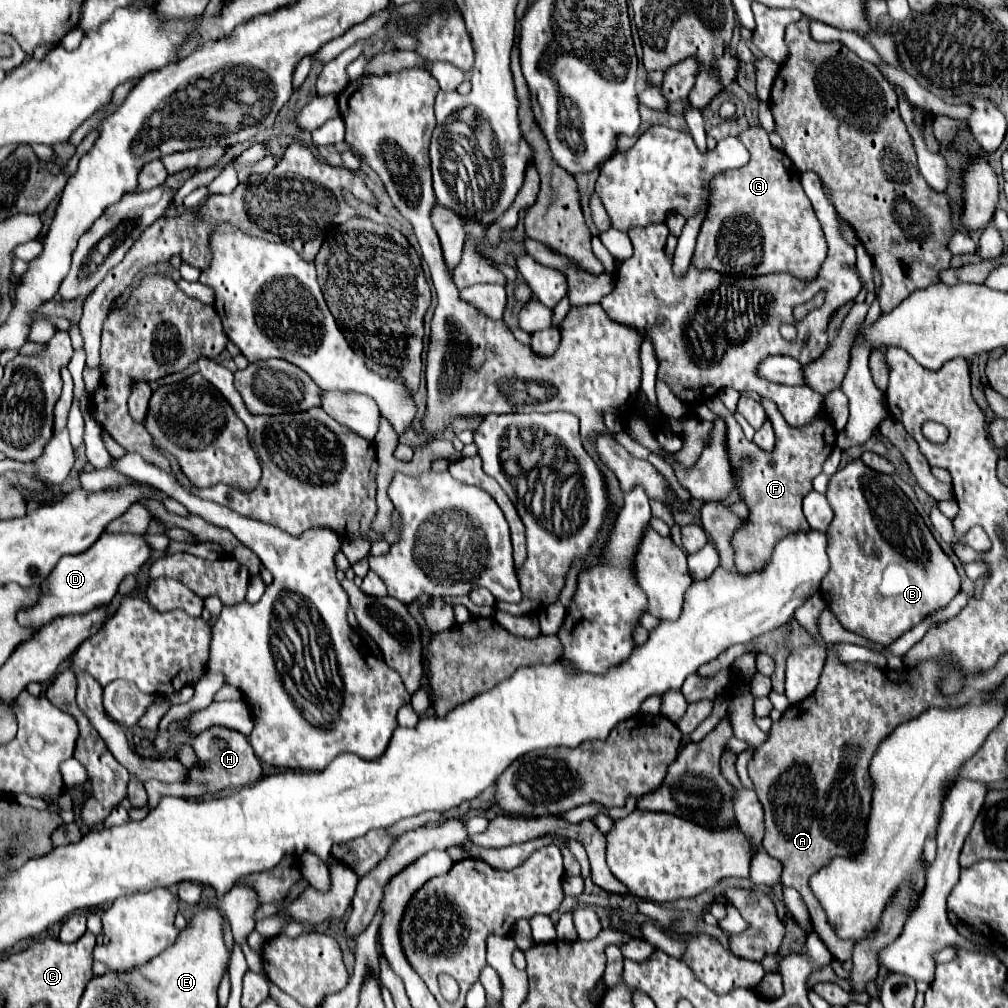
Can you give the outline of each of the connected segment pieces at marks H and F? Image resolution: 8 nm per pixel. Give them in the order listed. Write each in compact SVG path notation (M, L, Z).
M208 727L206 731L202 731L194 743L192 743L198 763L194 767L188 769L188 779L182 783L158 783L158 781L148 781L144 783L146 791L148 791L148 807L131 808L129 810L129 818L133 821L142 820L158 803L164 795L174 795L174 797L184 797L184 799L198 799L204 795L214 795L220 793L224 789L238 789L244 785L252 785L256 779L260 779L260 761L254 757L252 745L248 743L246 735L242 735L240 731L228 729L228 727Z
M710 397L710 409L720 415L726 423L726 447L728 447L728 461L732 463L732 471L736 471L736 489L740 499L748 505L746 525L740 527L732 535L732 549L736 555L736 569L740 573L758 571L768 563L772 555L772 547L784 535L792 531L808 531L810 525L802 513L802 499L812 491L812 479L822 473L822 465L826 457L832 453L836 445L836 433L828 417L818 415L812 423L802 427L792 427L784 423L780 411L769 399L761 397L761 405L772 419L774 433L776 433L776 447L774 451L740 451L740 443L730 443L730 421L728 409L720 401L720 397Z

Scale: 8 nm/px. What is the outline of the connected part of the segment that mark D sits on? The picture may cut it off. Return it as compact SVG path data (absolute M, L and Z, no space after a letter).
M104 533L88 551L60 559L60 563L54 567L50 577L42 583L44 593L40 601L30 609L20 611L18 615L20 623L42 627L60 615L88 613L94 607L110 605L124 577L136 575L150 561L150 555L152 555L152 547L142 535Z

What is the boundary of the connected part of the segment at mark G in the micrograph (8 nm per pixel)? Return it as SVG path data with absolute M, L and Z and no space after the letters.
M750 127L738 137L750 151L752 159L746 169L734 173L726 171L712 181L712 211L708 211L708 219L702 223L696 239L696 249L692 255L694 267L700 271L712 269L722 275L746 275L746 277L788 273L806 283L814 281L828 255L828 245L822 227L812 211L812 205L804 195L798 171L794 171L792 161L788 159L788 155L784 155L784 151L778 151L770 145L768 133L762 127Z

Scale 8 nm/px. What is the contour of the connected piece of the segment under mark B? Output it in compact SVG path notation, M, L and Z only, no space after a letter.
M852 461L848 463L844 469L838 469L834 475L832 475L832 481L828 485L828 493L826 493L826 499L830 503L830 507L834 509L834 521L828 529L828 539L832 539L832 543L828 545L828 557L830 557L830 571L828 575L824 577L822 581L822 597L828 605L828 609L834 613L834 617L840 621L840 625L846 629L846 631L852 631L856 635L862 635L866 639L888 639L888 641L896 641L904 631L910 631L912 627L916 627L916 623L920 623L926 615L930 615L932 611L936 609L942 609L946 607L954 597L956 593L960 591L960 577L958 577L958 571L952 563L952 559L942 551L942 547L938 545L938 541L932 537L930 529L926 527L926 523L922 521L922 517L918 515L916 507L912 505L912 501L902 493L902 489L894 483L894 479L890 475L884 475L884 473L876 473L872 471L870 467L864 465L864 461Z

